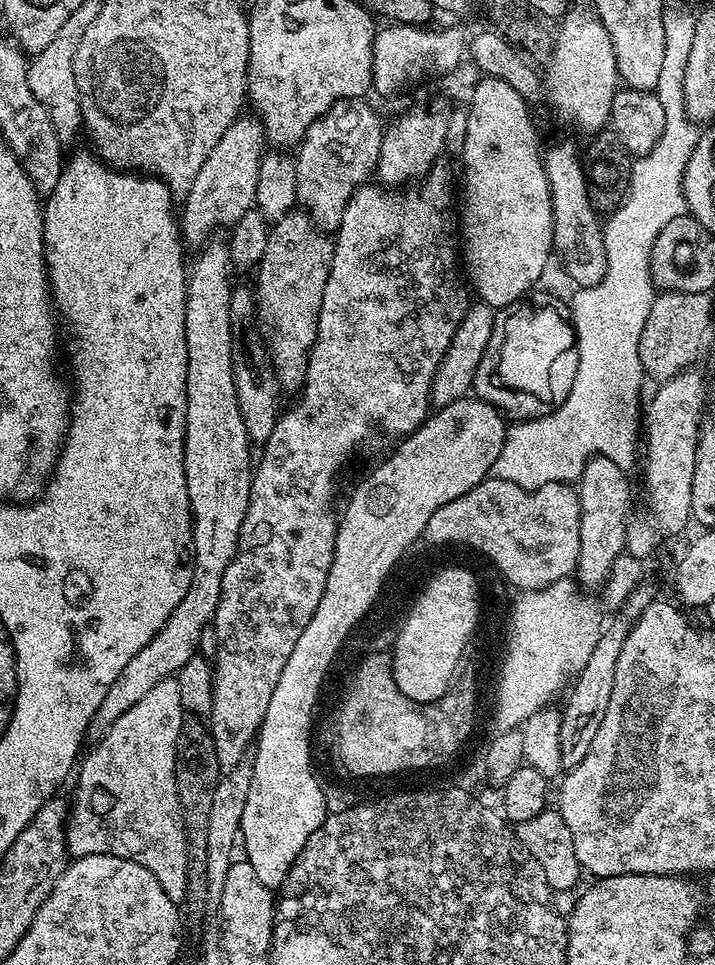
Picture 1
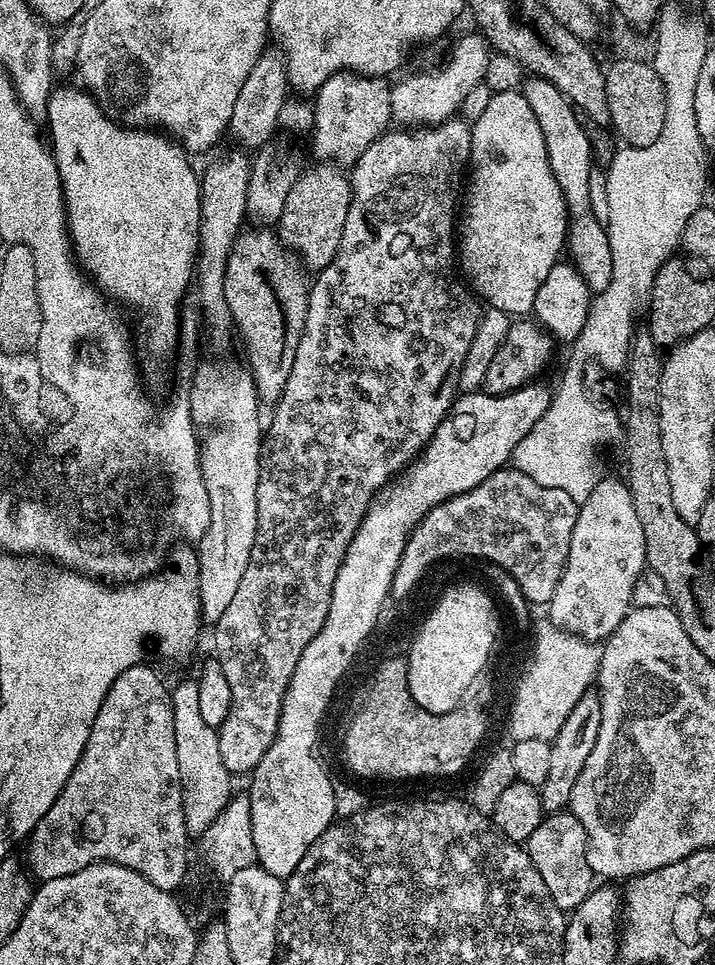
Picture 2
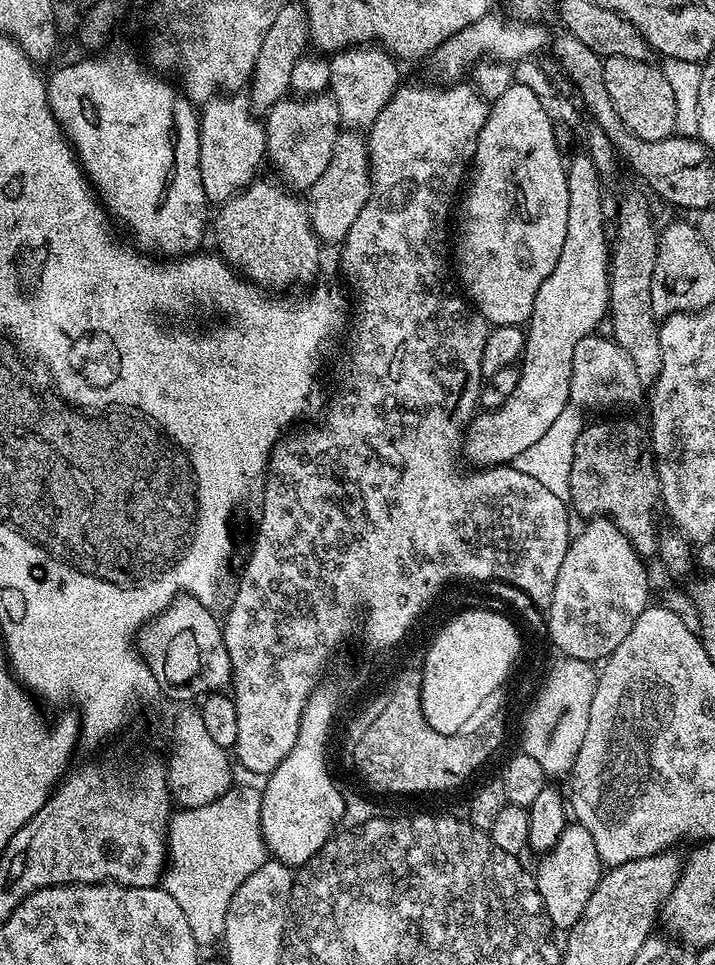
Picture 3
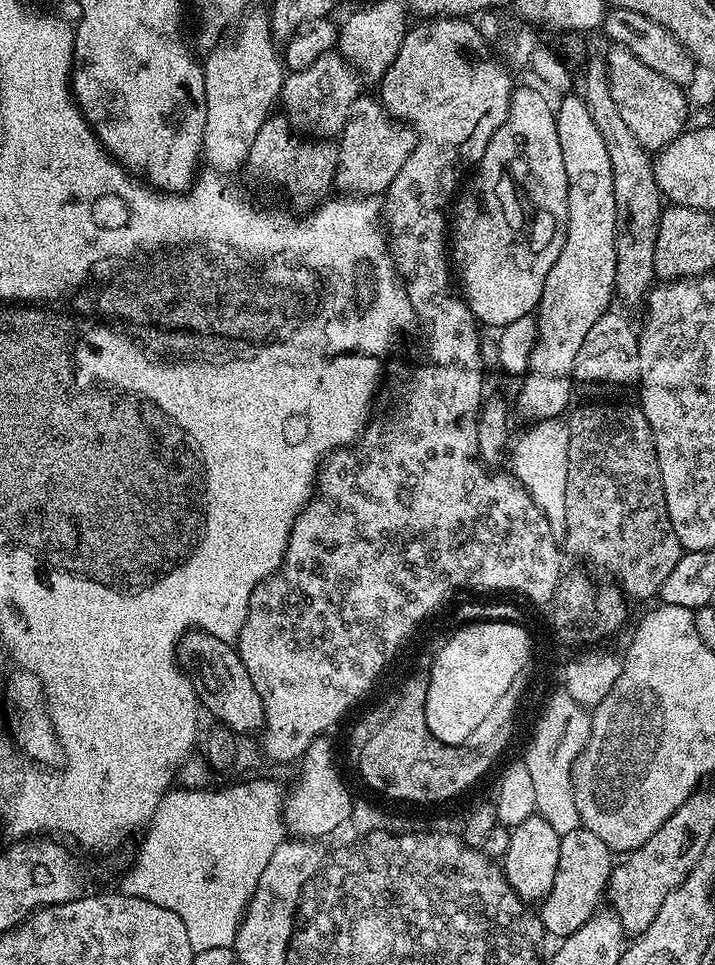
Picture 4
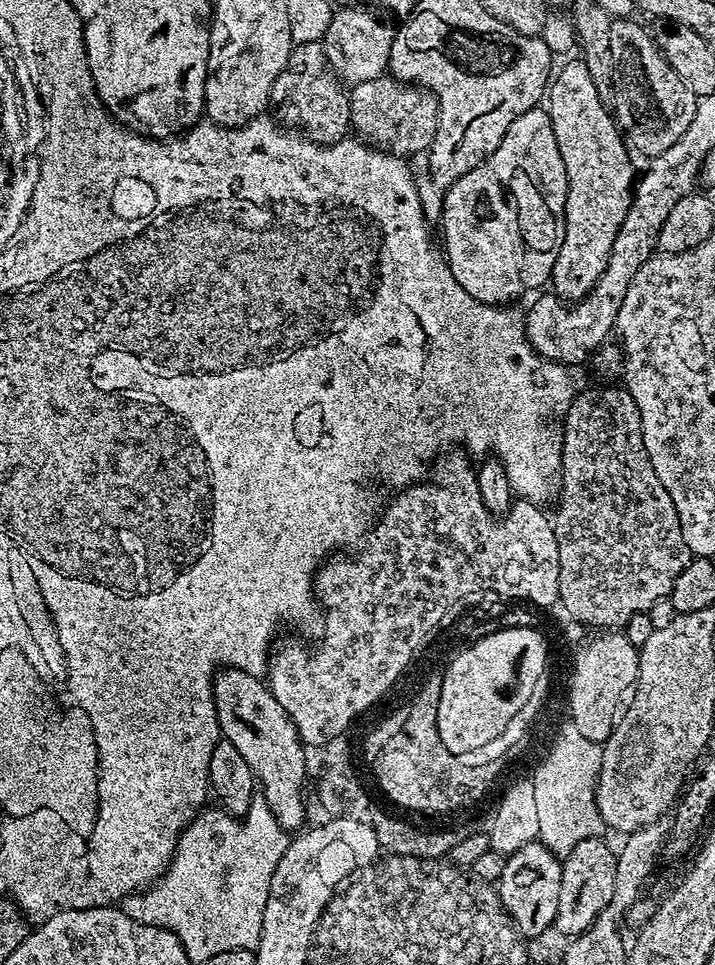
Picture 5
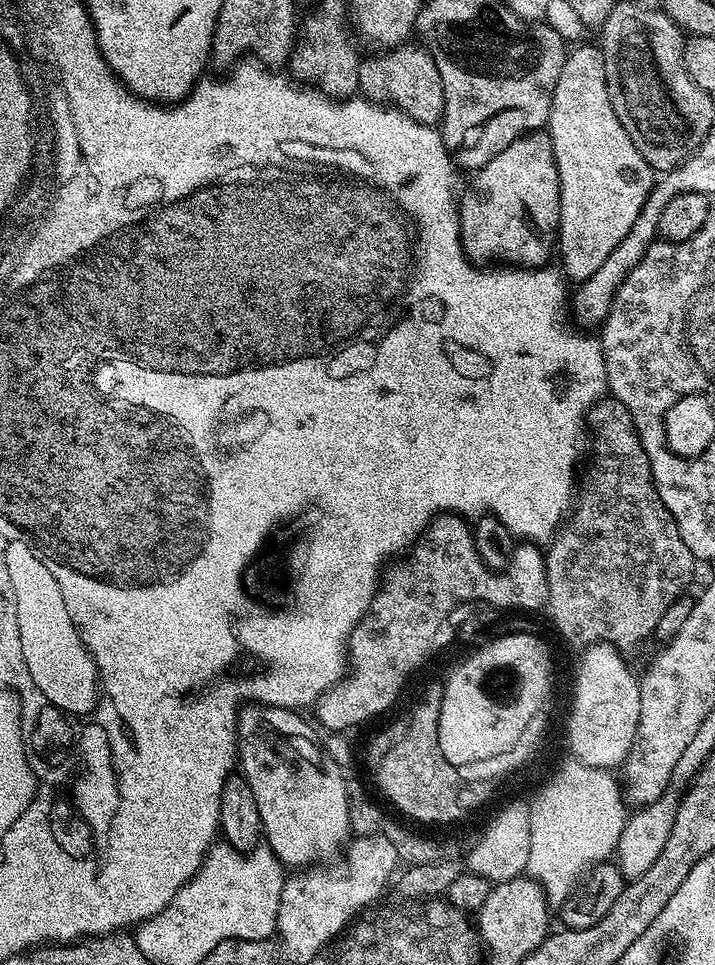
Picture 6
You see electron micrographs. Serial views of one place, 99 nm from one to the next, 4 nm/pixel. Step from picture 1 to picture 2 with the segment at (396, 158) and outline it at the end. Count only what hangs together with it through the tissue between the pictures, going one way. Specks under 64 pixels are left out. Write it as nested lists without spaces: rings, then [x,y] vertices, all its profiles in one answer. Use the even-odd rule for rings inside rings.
[[[464,36],[449,50],[444,64],[393,83],[390,88],[393,121],[400,126],[435,126],[443,120],[453,119],[459,113],[466,93],[481,87],[489,57],[490,45],[483,36]]]

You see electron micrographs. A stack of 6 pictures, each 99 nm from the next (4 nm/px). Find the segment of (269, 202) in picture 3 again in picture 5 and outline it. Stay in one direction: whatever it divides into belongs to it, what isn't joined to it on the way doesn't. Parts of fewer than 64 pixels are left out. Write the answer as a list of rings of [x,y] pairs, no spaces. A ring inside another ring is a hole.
[[[321,41],[295,45],[274,86],[268,95],[271,107],[276,107],[275,119],[289,130],[299,130],[309,140],[323,146],[345,139],[349,135],[352,119],[348,105],[348,92],[330,71]]]

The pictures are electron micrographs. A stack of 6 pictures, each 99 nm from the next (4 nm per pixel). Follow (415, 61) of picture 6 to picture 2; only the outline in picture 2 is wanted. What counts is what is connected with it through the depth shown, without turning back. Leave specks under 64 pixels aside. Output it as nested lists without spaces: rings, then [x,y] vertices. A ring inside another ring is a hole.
[[[316,162],[313,165],[309,172],[308,169],[301,171],[294,186],[290,186],[290,195],[278,221],[278,235],[285,248],[300,258],[305,269],[319,270],[338,254],[342,226],[346,226],[346,214],[352,201],[352,181],[345,169],[335,163]]]

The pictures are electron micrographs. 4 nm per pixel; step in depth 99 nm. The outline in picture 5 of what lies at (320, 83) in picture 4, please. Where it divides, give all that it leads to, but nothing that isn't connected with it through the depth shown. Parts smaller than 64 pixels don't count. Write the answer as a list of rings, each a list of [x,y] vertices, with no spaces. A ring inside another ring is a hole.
[[[368,6],[365,8],[337,7],[333,11],[329,29],[326,30],[322,43],[329,69],[345,85],[351,86],[370,82],[388,72],[394,28],[393,25],[390,26],[379,18],[384,19]]]

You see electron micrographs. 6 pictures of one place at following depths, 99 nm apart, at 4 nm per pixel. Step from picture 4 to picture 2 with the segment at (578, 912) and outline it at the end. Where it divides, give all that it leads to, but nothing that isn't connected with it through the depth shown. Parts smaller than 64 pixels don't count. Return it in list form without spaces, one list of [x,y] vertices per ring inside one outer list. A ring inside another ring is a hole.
[[[570,810],[545,815],[538,830],[534,830],[534,834],[530,834],[526,841],[528,857],[534,862],[538,874],[542,874],[542,882],[546,882],[550,898],[554,898],[561,910],[576,909],[592,892],[594,873],[586,858],[587,849],[586,830],[582,830],[582,822],[578,822],[578,818]]]

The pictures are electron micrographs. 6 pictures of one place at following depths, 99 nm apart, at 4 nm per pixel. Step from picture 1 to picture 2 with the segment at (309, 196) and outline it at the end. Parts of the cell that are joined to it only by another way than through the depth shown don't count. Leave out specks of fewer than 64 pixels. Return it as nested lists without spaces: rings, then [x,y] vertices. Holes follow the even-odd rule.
[[[351,70],[334,74],[314,93],[312,152],[320,162],[351,166],[393,123],[390,110],[390,84],[378,76],[360,76]]]

